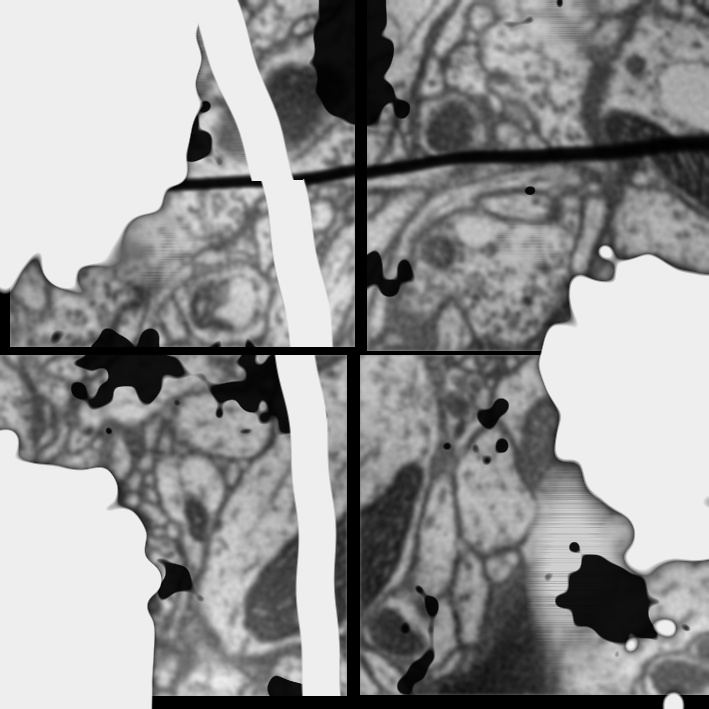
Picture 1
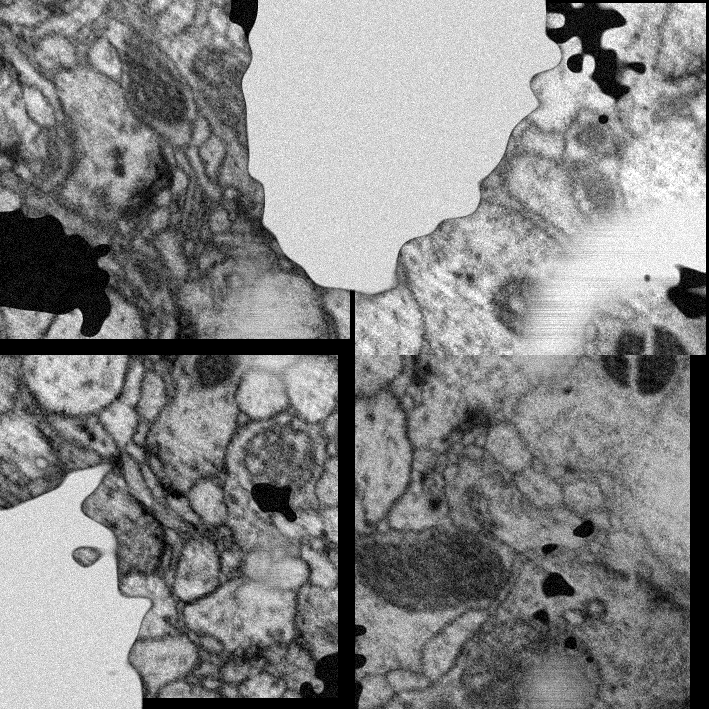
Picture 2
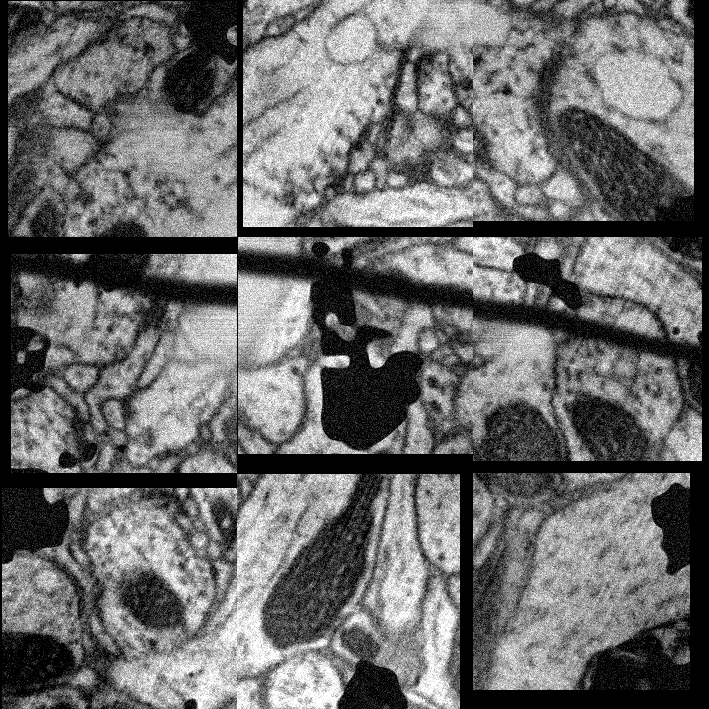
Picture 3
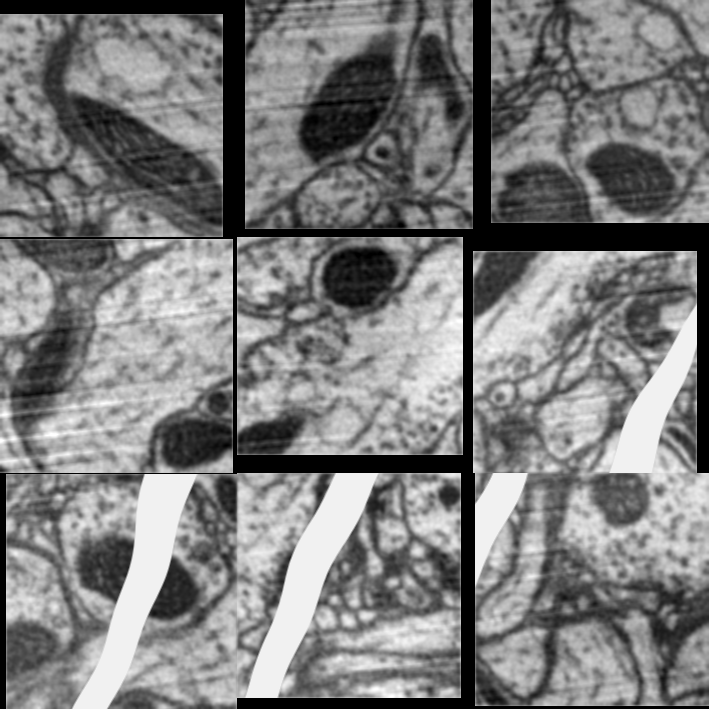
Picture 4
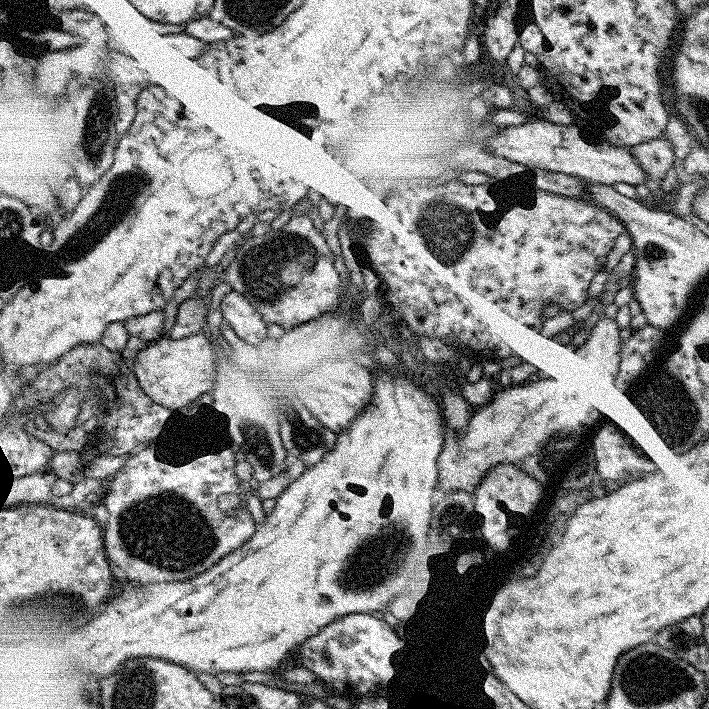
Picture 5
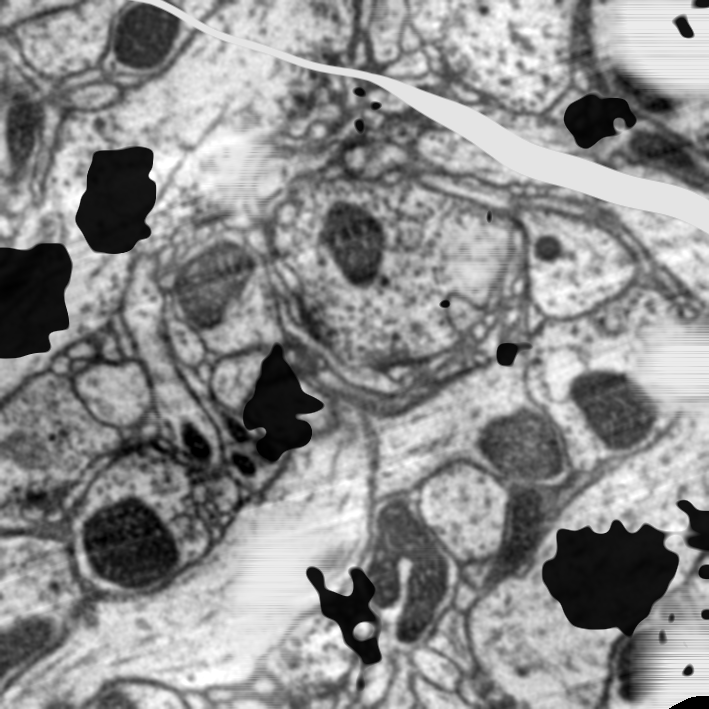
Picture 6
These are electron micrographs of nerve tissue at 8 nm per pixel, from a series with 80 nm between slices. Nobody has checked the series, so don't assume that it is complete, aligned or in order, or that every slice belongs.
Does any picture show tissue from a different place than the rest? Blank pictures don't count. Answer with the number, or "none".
2

